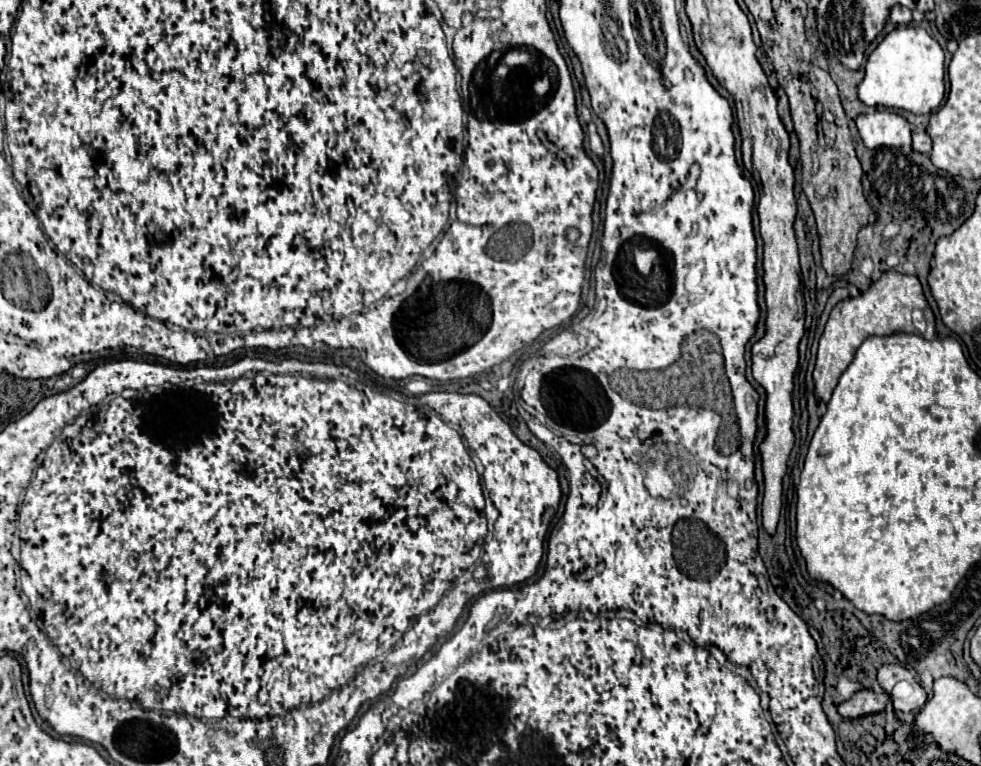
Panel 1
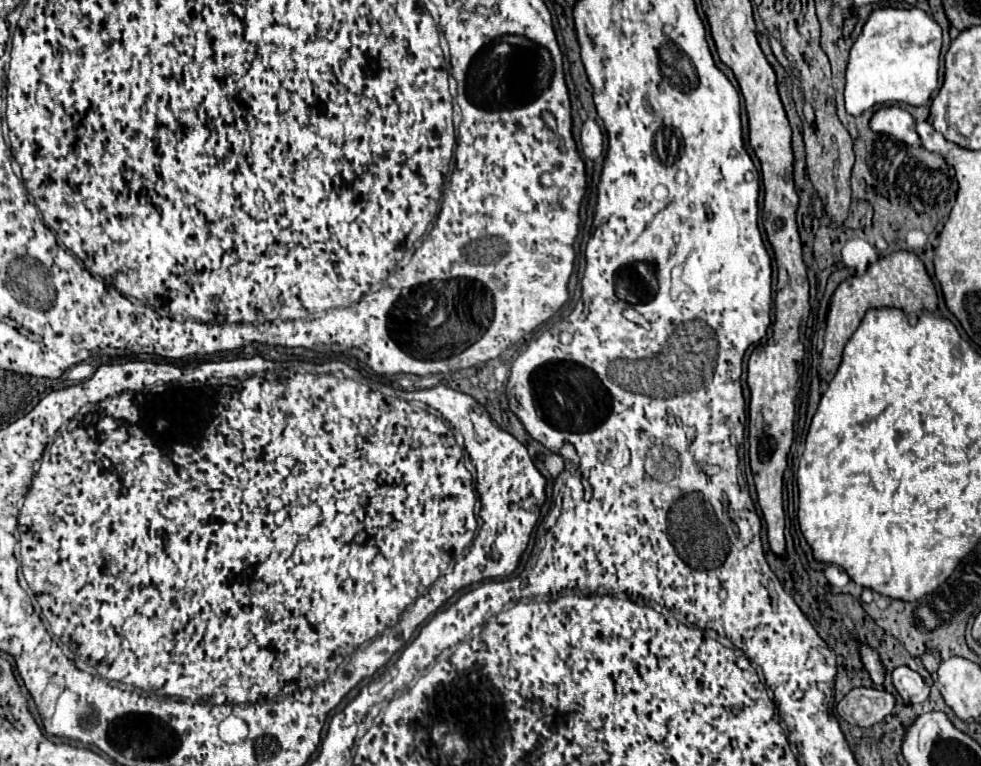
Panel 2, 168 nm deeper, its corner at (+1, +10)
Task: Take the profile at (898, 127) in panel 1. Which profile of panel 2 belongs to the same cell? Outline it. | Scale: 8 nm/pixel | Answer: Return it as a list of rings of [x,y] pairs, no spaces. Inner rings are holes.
[[[889,105],[889,107],[877,109],[869,121],[869,127],[871,131],[893,135],[895,139],[907,145],[919,145],[919,135],[915,133],[915,121],[901,107]]]

